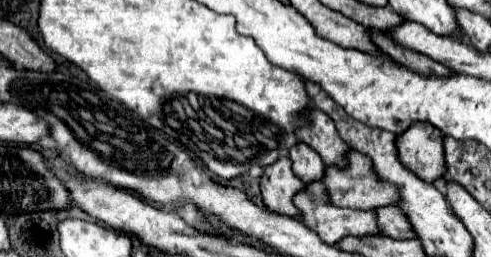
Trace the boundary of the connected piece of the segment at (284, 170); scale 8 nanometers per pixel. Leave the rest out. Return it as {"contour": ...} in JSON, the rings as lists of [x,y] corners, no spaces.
{"contour":[[[279,158],[279,162],[265,168],[261,178],[261,194],[271,212],[299,218],[301,212],[295,208],[293,196],[301,190],[305,190],[305,184],[293,174],[289,158]]]}

